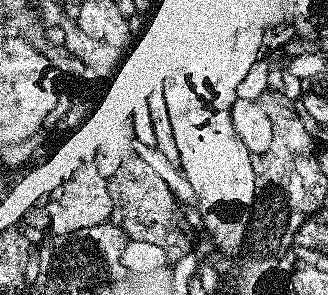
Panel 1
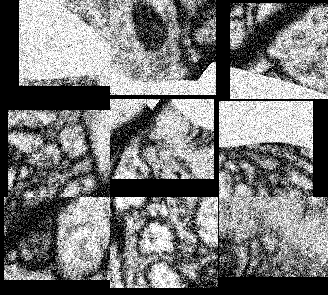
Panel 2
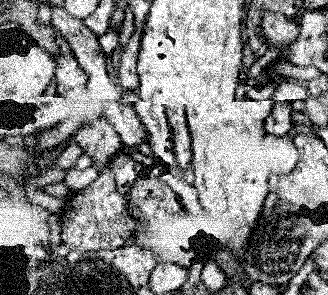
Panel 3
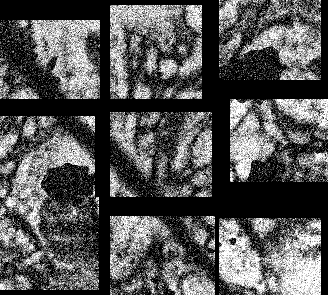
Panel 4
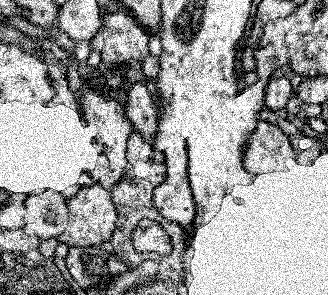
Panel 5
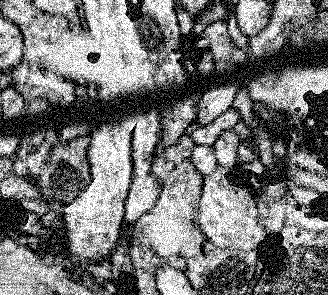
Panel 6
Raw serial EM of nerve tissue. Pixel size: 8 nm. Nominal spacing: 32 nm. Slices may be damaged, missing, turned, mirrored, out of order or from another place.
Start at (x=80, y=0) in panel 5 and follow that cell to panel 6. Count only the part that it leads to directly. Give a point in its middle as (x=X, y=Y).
(x=252, y=15)

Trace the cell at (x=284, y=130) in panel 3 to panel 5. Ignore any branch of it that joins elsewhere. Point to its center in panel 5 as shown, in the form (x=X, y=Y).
(x=279, y=93)

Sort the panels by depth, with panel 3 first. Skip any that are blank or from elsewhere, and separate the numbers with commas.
3, 1, 4, 6, 2, 5

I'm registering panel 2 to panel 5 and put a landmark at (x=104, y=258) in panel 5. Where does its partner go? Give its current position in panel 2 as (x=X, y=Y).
(x=210, y=265)

